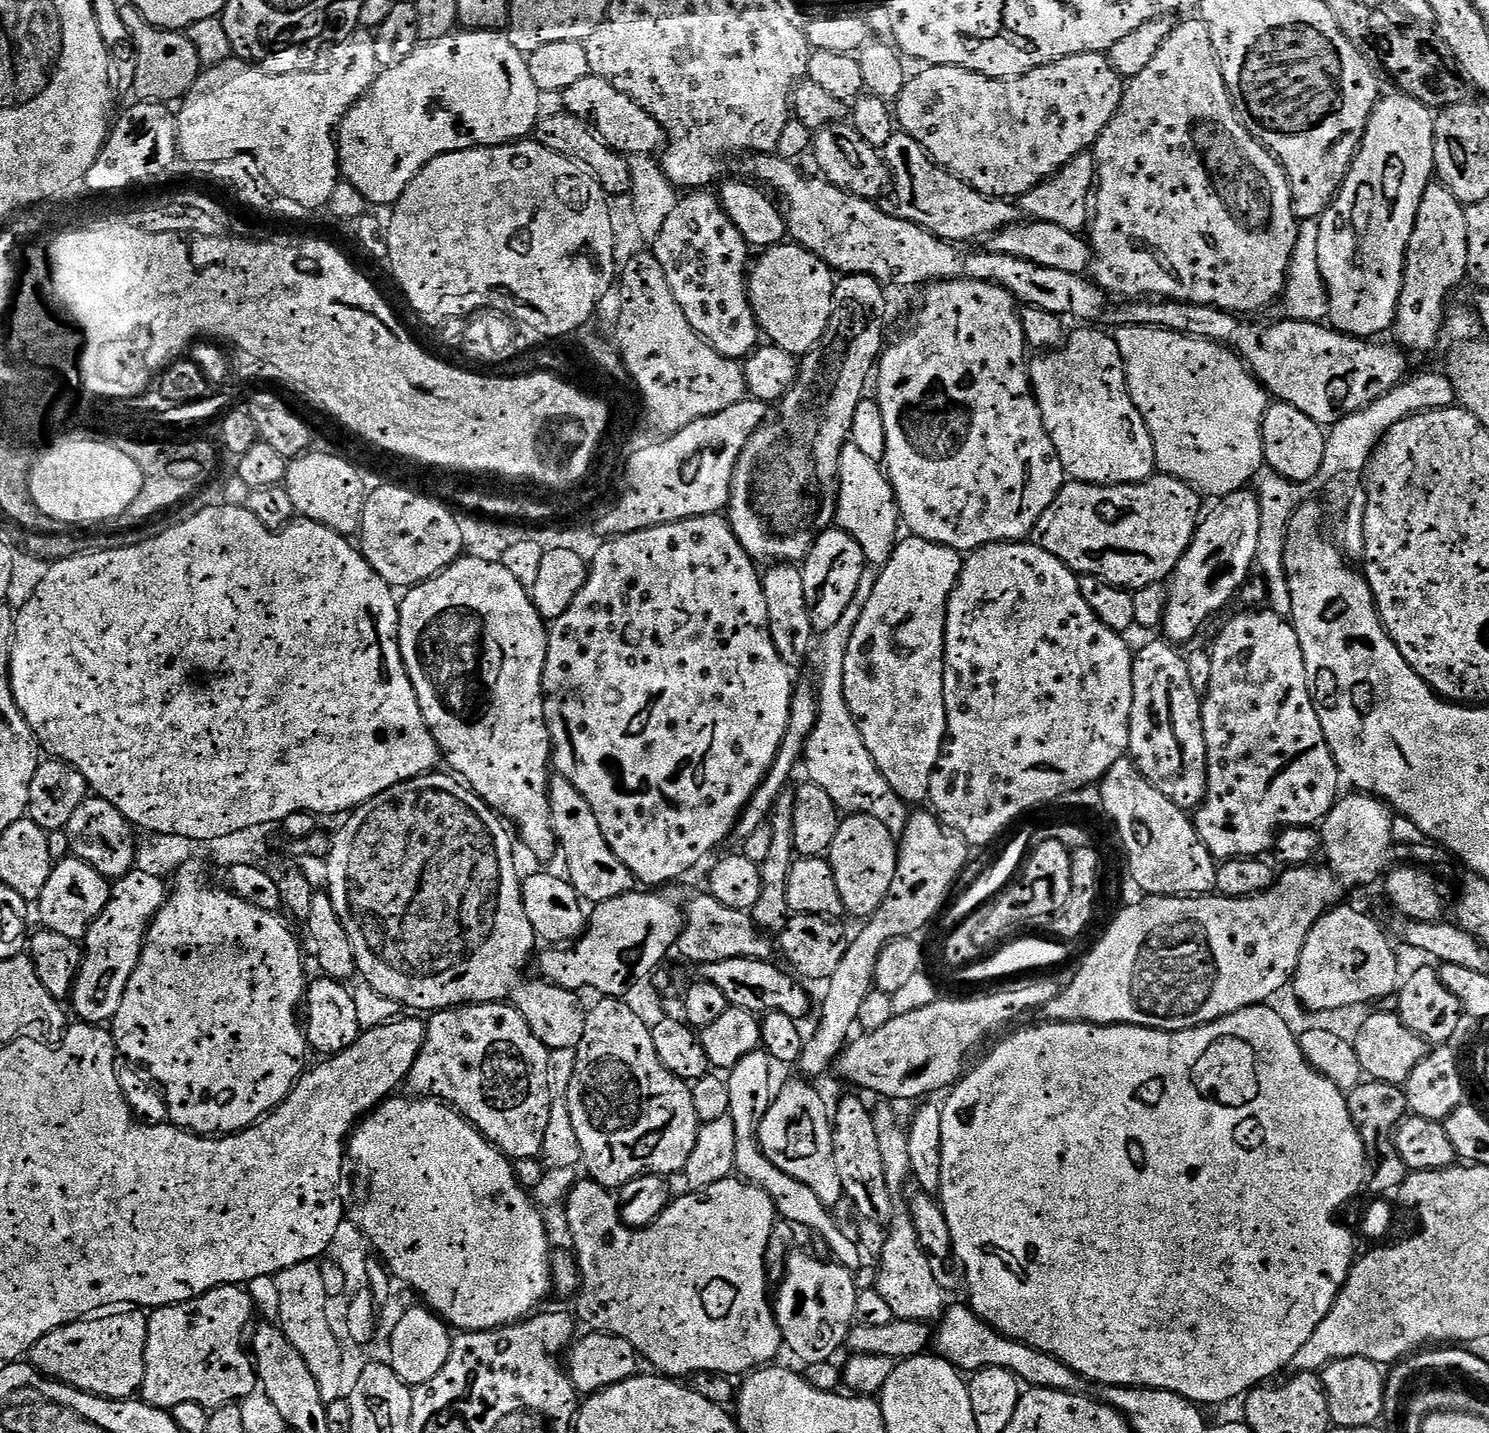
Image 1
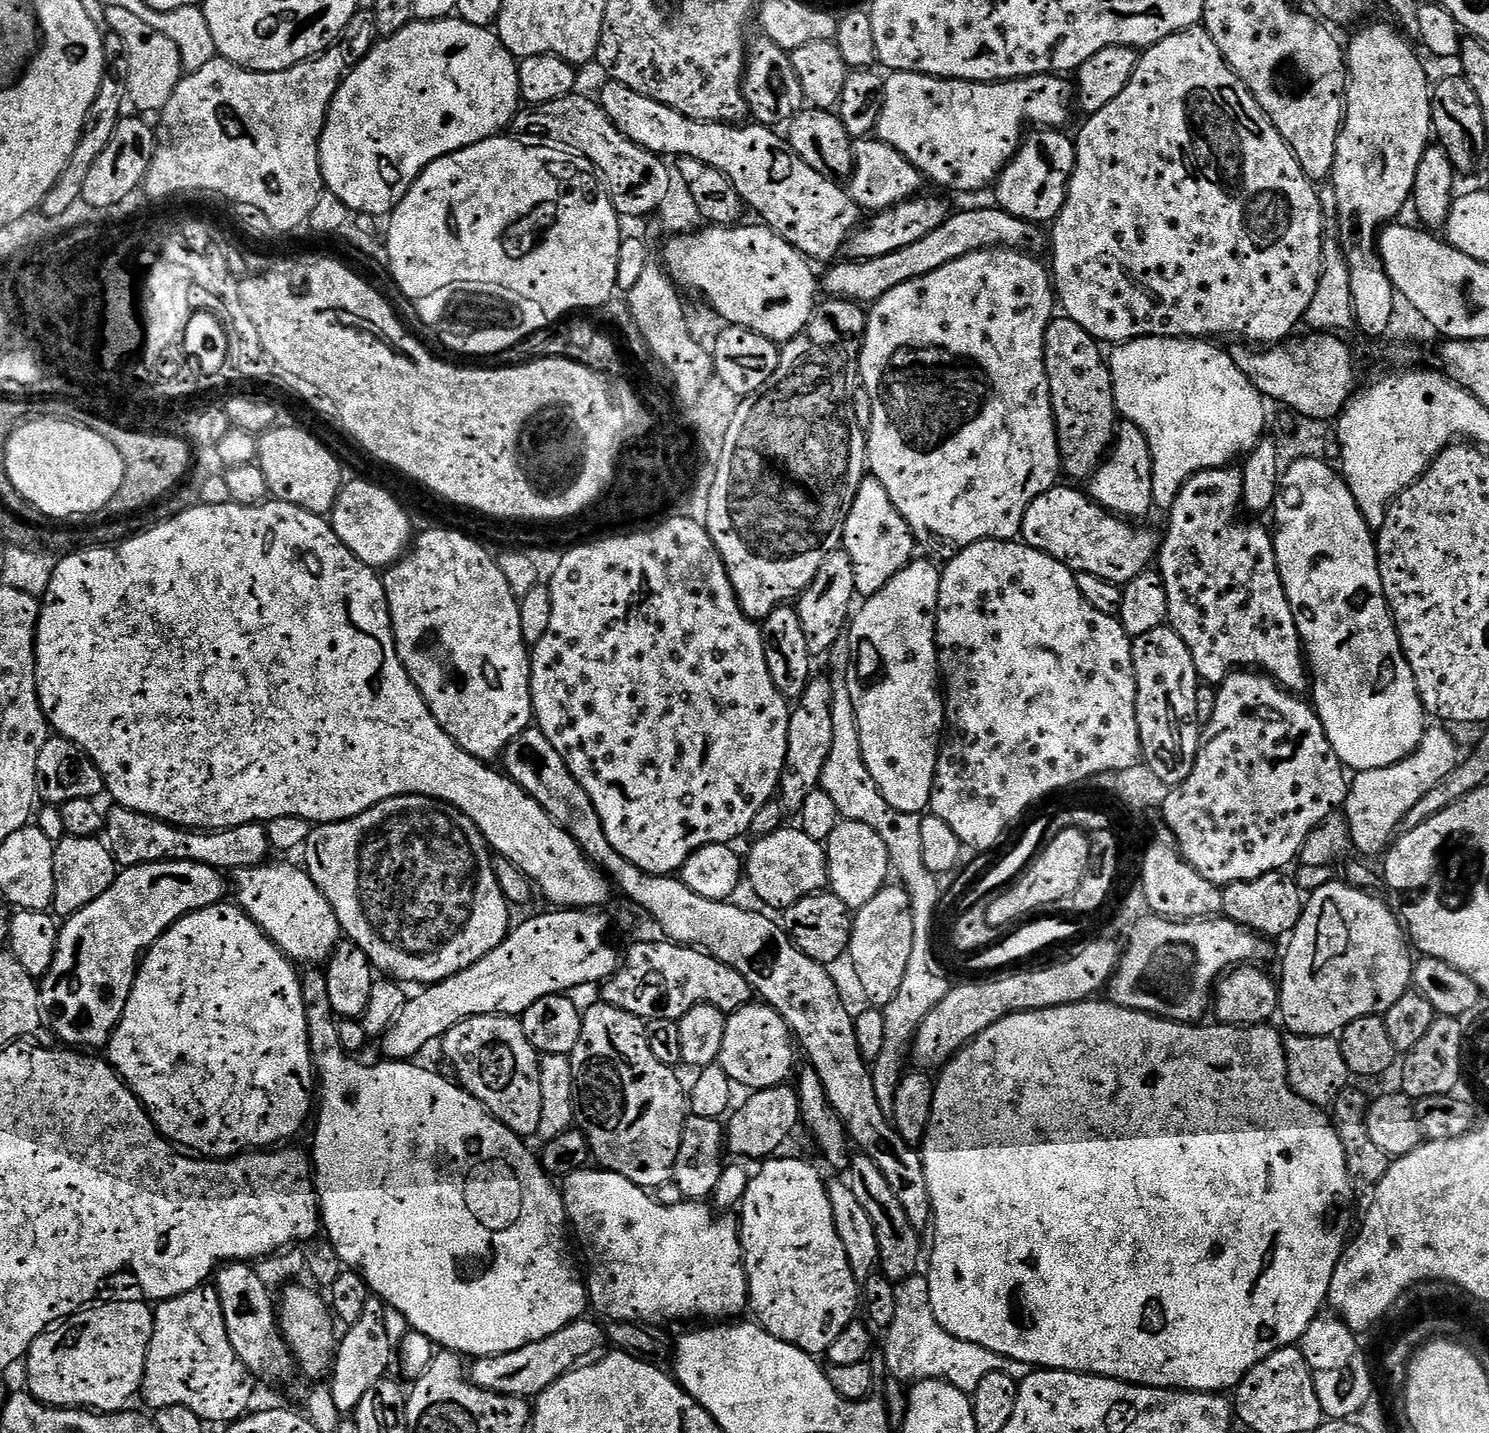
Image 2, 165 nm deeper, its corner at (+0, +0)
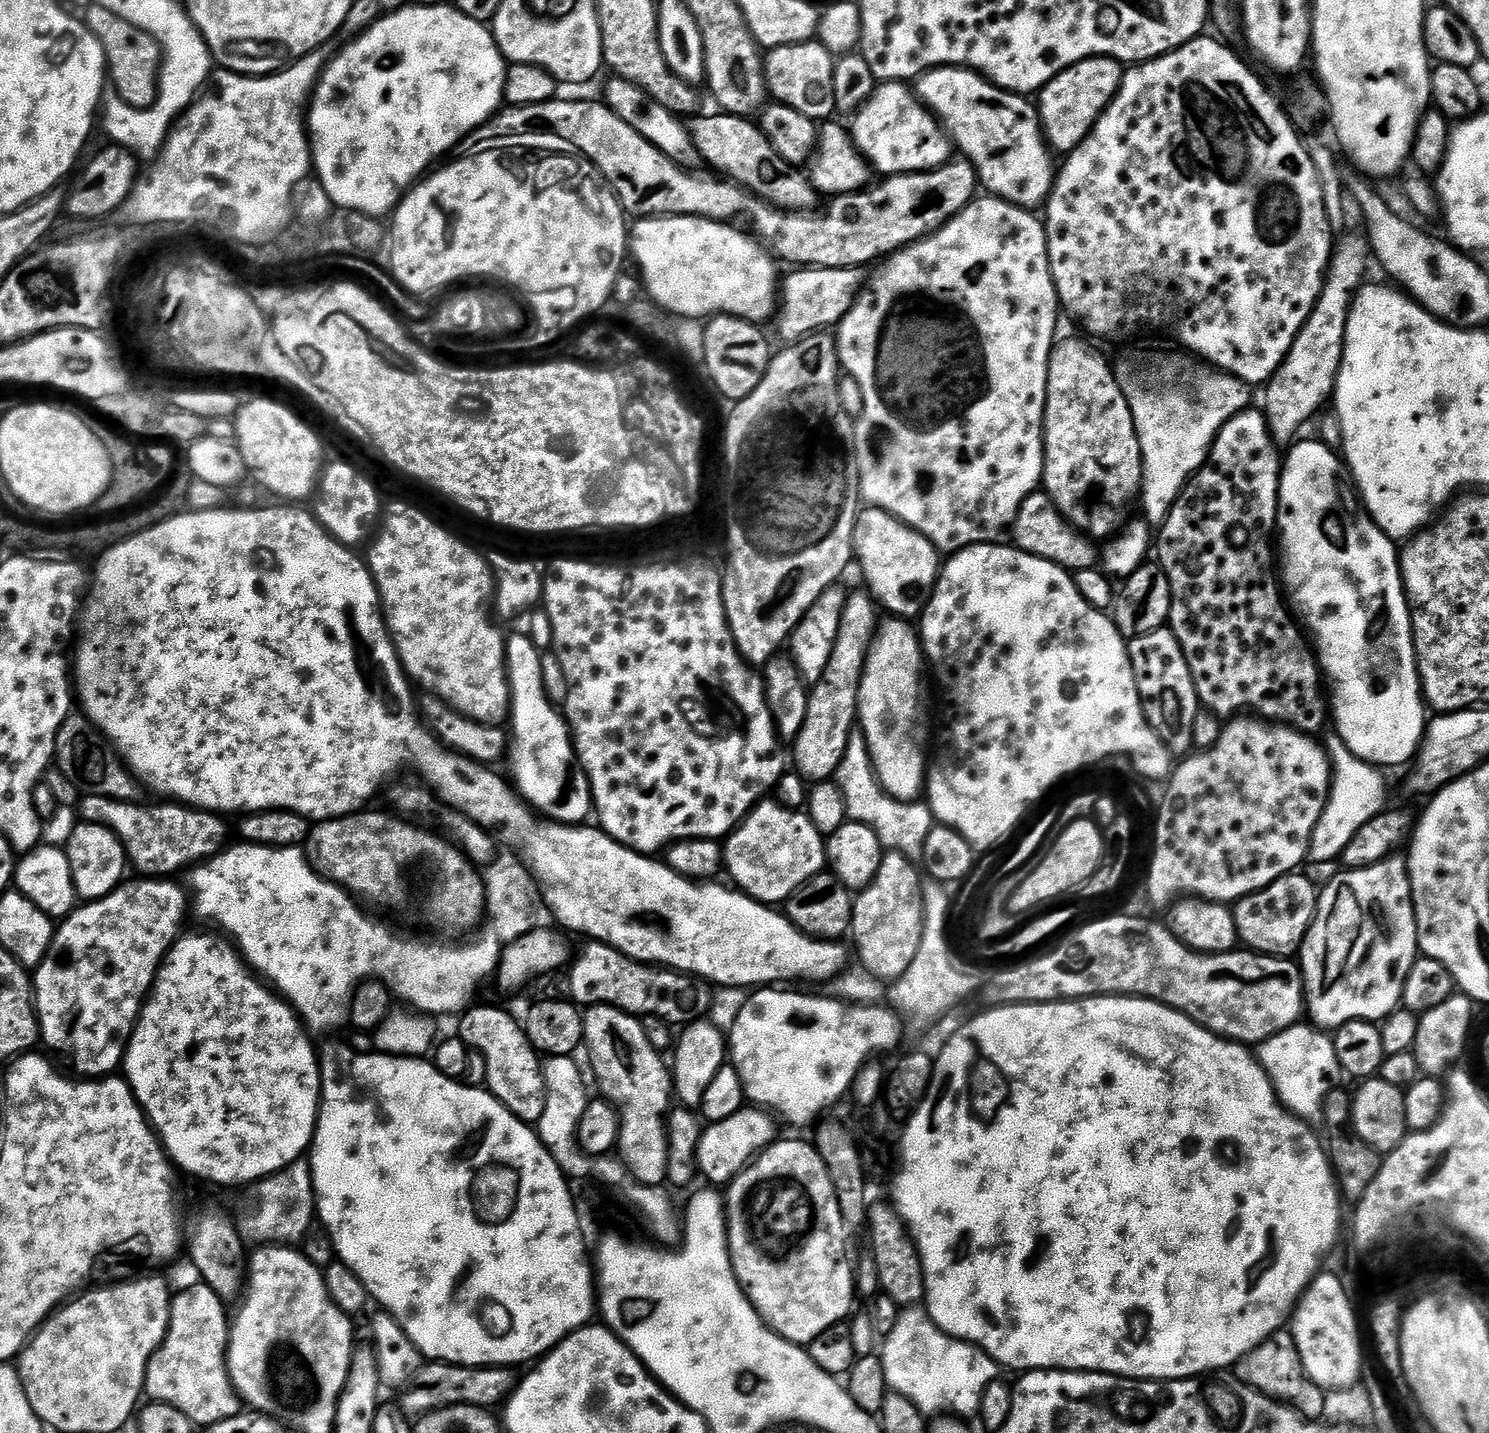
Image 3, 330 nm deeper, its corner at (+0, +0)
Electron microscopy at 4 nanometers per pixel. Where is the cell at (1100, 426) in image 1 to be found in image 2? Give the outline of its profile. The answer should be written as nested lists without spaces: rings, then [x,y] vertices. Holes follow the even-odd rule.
[[[1127,422],[1119,425],[1115,441],[1106,459],[1087,483],[1086,492],[1107,512],[1121,518],[1136,518],[1132,516],[1144,516],[1153,511],[1154,466],[1146,434],[1142,434],[1138,426]]]

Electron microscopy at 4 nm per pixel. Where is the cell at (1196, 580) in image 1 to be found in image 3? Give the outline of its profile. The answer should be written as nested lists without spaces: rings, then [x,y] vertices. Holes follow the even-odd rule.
[[[1363,231],[1344,232],[1335,237],[1324,285],[1312,313],[1294,338],[1282,366],[1263,385],[1262,411],[1277,445],[1288,446],[1301,435],[1300,427],[1327,402],[1336,391],[1336,379],[1344,353],[1346,322],[1352,309],[1352,297],[1365,283],[1370,262],[1369,240]]]

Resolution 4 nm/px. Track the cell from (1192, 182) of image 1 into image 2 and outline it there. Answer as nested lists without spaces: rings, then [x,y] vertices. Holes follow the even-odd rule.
[[[1202,26],[1187,28],[1185,32],[1175,32],[1172,36],[1168,36],[1166,39],[1143,49],[1142,55],[1137,59],[1134,74],[1130,78],[1130,82],[1122,90],[1122,94],[1118,94],[1118,98],[1114,98],[1114,102],[1102,106],[1102,110],[1091,113],[1085,120],[1088,121],[1081,126],[1080,133],[1075,133],[1074,136],[1076,165],[1068,183],[1068,197],[1050,228],[1050,257],[1052,256],[1050,272],[1054,277],[1054,292],[1058,297],[1059,307],[1060,304],[1064,307],[1061,308],[1063,315],[1068,316],[1074,322],[1078,322],[1078,326],[1082,326],[1082,330],[1089,332],[1097,342],[1103,342],[1105,345],[1108,343],[1108,346],[1124,344],[1128,340],[1137,340],[1143,336],[1174,336],[1177,338],[1241,336],[1244,339],[1241,341],[1247,342],[1252,346],[1275,346],[1287,341],[1291,337],[1288,335],[1295,330],[1296,323],[1299,325],[1303,321],[1306,310],[1310,306],[1310,298],[1314,298],[1314,290],[1318,290],[1320,263],[1324,261],[1322,258],[1324,227],[1322,226],[1320,193],[1317,185],[1309,180],[1308,175],[1302,170],[1298,158],[1292,153],[1292,147],[1285,142],[1282,134],[1278,134],[1274,122],[1270,122],[1270,118],[1264,113],[1262,106],[1258,106],[1254,94],[1250,94],[1250,90],[1240,81],[1238,74],[1234,74],[1234,70],[1226,63],[1224,56],[1218,50],[1218,46],[1214,46],[1214,38],[1210,38],[1208,31]]]

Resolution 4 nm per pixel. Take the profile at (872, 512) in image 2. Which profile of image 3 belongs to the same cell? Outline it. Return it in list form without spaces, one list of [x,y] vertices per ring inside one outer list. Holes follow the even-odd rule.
[[[871,506],[857,511],[852,546],[858,564],[860,560],[860,572],[868,583],[867,591],[879,607],[893,617],[915,621],[928,605],[940,576],[942,556],[936,547],[897,516]]]

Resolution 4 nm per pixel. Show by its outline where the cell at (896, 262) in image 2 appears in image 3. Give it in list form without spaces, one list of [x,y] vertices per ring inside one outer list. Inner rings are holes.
[[[804,266],[799,270],[792,270],[785,280],[783,277],[778,288],[778,311],[774,316],[776,332],[784,339],[783,343],[794,344],[805,336],[831,329],[838,324],[858,295],[856,275],[851,268]]]

